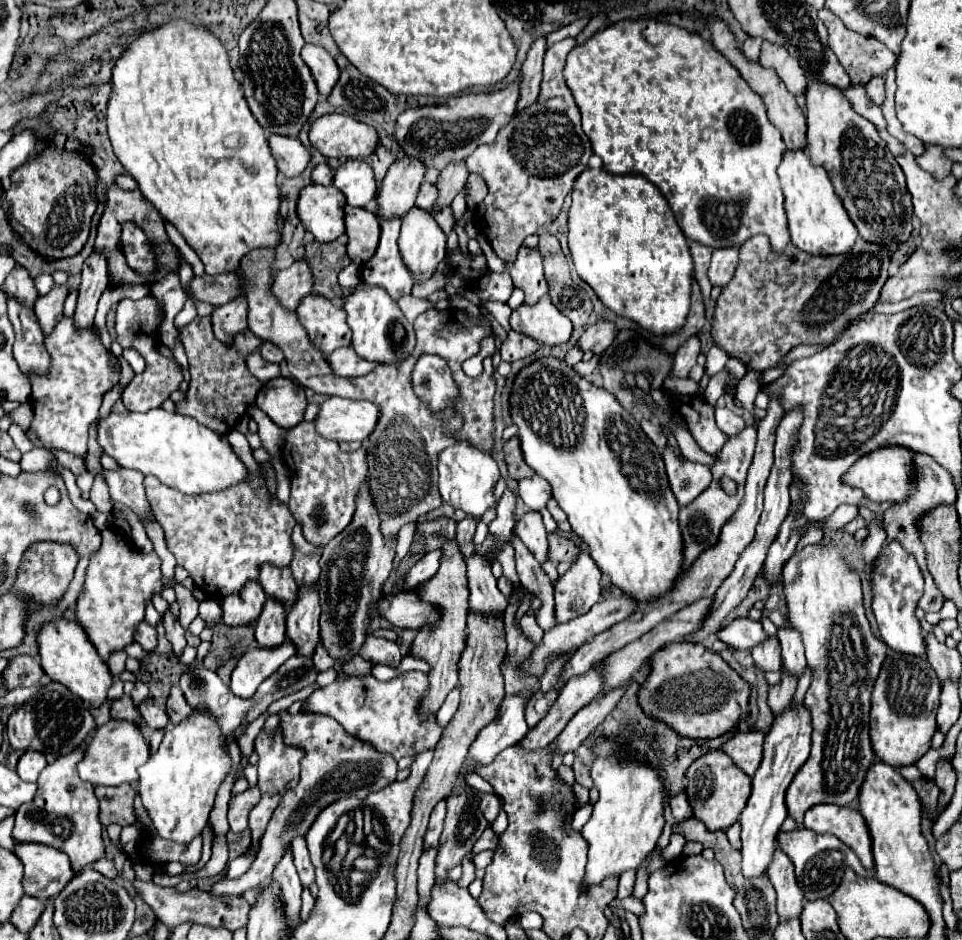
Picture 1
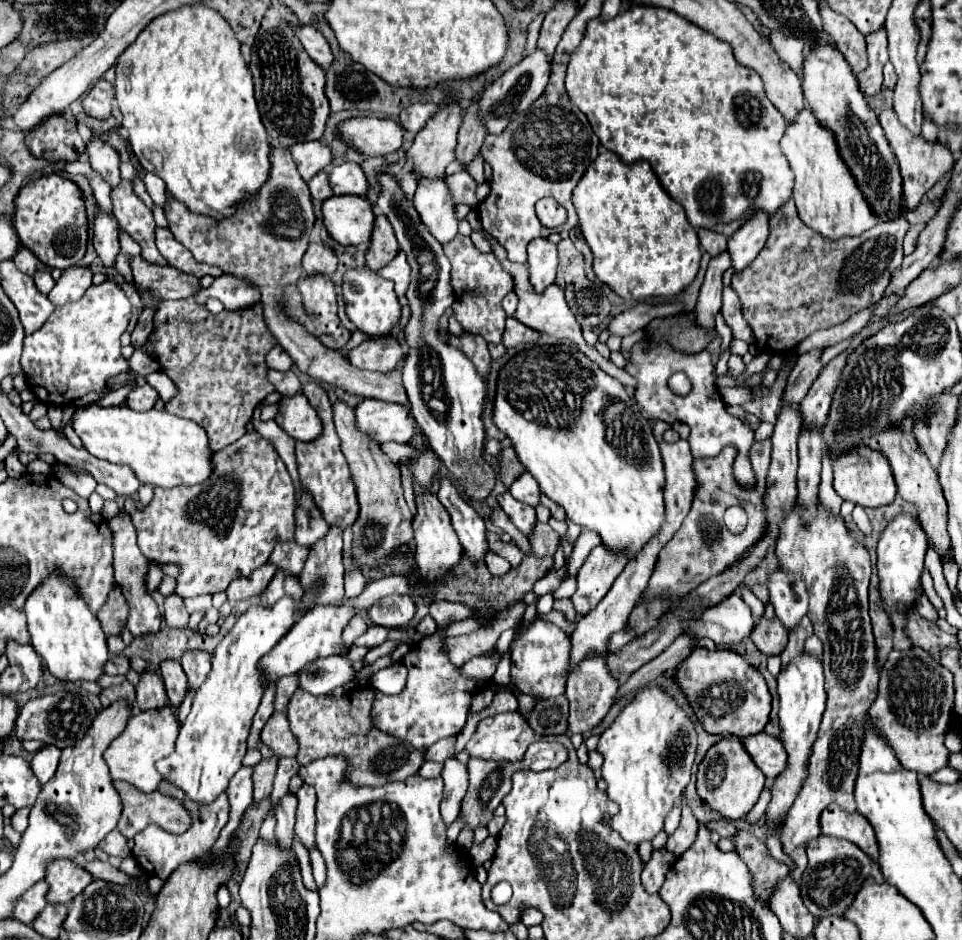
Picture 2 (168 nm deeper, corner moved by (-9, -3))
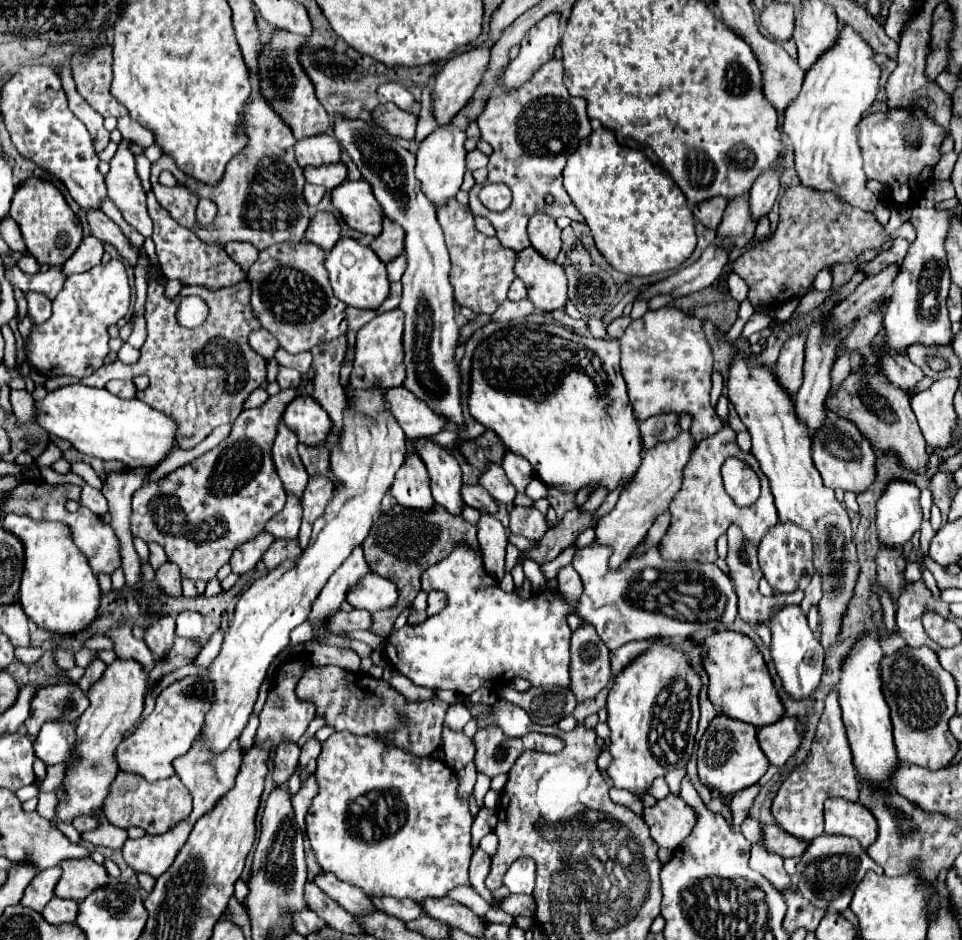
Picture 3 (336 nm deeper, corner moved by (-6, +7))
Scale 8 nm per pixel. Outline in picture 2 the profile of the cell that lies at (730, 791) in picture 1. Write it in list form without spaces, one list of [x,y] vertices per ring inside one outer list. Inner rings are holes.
[[[738,737],[718,741],[714,747],[708,749],[706,757],[698,765],[698,795],[700,795],[700,799],[730,821],[738,821],[748,815],[748,811],[758,801],[764,785],[766,785],[764,773],[754,767],[754,761],[744,751]]]

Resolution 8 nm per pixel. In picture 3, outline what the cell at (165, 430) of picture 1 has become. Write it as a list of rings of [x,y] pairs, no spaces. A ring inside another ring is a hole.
[[[81,383],[65,385],[55,391],[47,391],[41,401],[35,401],[35,409],[35,423],[43,431],[69,441],[79,453],[93,455],[103,461],[119,461],[129,467],[157,465],[175,445],[177,425],[171,417],[139,399],[119,399],[107,389],[95,389]]]

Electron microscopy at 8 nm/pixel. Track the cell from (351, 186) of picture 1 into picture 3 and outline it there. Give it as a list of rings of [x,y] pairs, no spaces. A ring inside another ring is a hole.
[[[331,163],[321,167],[303,167],[305,181],[311,185],[321,185],[325,189],[335,189],[347,179],[347,167],[343,163]]]

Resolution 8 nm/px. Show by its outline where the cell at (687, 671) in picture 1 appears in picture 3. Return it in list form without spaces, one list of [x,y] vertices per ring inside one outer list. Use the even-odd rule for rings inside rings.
[[[717,631],[707,637],[703,641],[703,665],[709,673],[709,699],[723,715],[755,727],[771,725],[785,715],[785,707],[775,691],[763,655],[747,635],[737,631]]]

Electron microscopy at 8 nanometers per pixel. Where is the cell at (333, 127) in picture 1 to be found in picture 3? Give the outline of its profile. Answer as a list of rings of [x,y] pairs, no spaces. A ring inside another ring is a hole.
[[[385,103],[373,111],[373,119],[379,127],[383,127],[391,137],[403,137],[411,141],[415,137],[417,115],[399,109],[397,105]]]

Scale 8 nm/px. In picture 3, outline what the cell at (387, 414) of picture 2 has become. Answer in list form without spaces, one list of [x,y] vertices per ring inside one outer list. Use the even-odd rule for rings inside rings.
[[[405,387],[387,389],[385,399],[389,401],[391,413],[403,427],[407,439],[431,437],[447,427],[445,417],[437,417],[437,413],[433,413],[425,401],[419,401],[419,397],[409,393]]]

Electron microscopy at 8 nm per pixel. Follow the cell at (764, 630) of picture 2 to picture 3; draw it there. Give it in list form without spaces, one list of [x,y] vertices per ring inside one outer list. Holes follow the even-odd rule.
[[[731,525],[727,529],[727,559],[725,559],[725,563],[729,565],[729,577],[735,583],[735,593],[739,597],[739,615],[751,625],[767,623],[769,615],[773,611],[777,611],[783,605],[801,603],[801,597],[805,597],[803,591],[797,591],[791,595],[775,595],[775,597],[763,597],[759,593],[759,579],[763,577],[763,573],[761,573],[761,567],[757,561],[757,545],[749,545],[749,541],[745,541],[745,537],[737,525]]]

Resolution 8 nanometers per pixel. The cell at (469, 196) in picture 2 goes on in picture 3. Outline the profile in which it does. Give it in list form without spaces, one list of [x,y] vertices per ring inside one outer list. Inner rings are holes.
[[[475,149],[475,151],[469,151],[467,153],[467,169],[471,169],[471,171],[475,171],[475,169],[479,169],[479,167],[487,167],[487,155],[485,153],[481,153],[479,149]]]

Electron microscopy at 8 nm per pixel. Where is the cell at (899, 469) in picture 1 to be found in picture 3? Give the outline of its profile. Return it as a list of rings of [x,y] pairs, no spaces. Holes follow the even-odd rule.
[[[827,417],[825,425],[811,437],[811,445],[813,445],[813,453],[811,453],[813,465],[817,467],[823,483],[829,489],[861,493],[861,491],[869,489],[871,483],[875,481],[875,455],[869,447],[869,443],[863,439],[863,435],[859,433],[859,429],[853,423],[849,423],[845,419],[837,419],[833,423]]]

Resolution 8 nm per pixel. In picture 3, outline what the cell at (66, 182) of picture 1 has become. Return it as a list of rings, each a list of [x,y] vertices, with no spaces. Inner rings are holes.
[[[27,179],[23,185],[19,185],[9,215],[19,223],[23,241],[27,245],[27,253],[31,253],[39,265],[63,265],[75,249],[81,245],[83,231],[79,217],[71,211],[61,191],[43,179]]]

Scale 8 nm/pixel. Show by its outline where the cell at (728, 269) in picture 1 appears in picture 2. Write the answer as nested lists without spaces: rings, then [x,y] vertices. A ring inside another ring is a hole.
[[[760,211],[752,219],[748,219],[748,223],[744,223],[744,227],[736,231],[736,235],[728,239],[732,269],[742,271],[744,267],[748,267],[758,255],[758,251],[764,247],[766,237],[768,237],[768,217],[764,215],[764,211]]]

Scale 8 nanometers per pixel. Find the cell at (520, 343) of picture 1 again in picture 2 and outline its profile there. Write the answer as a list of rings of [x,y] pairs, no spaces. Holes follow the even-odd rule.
[[[514,317],[506,319],[506,329],[504,329],[504,347],[516,347],[516,345],[532,345],[540,337],[538,331],[516,323]]]

